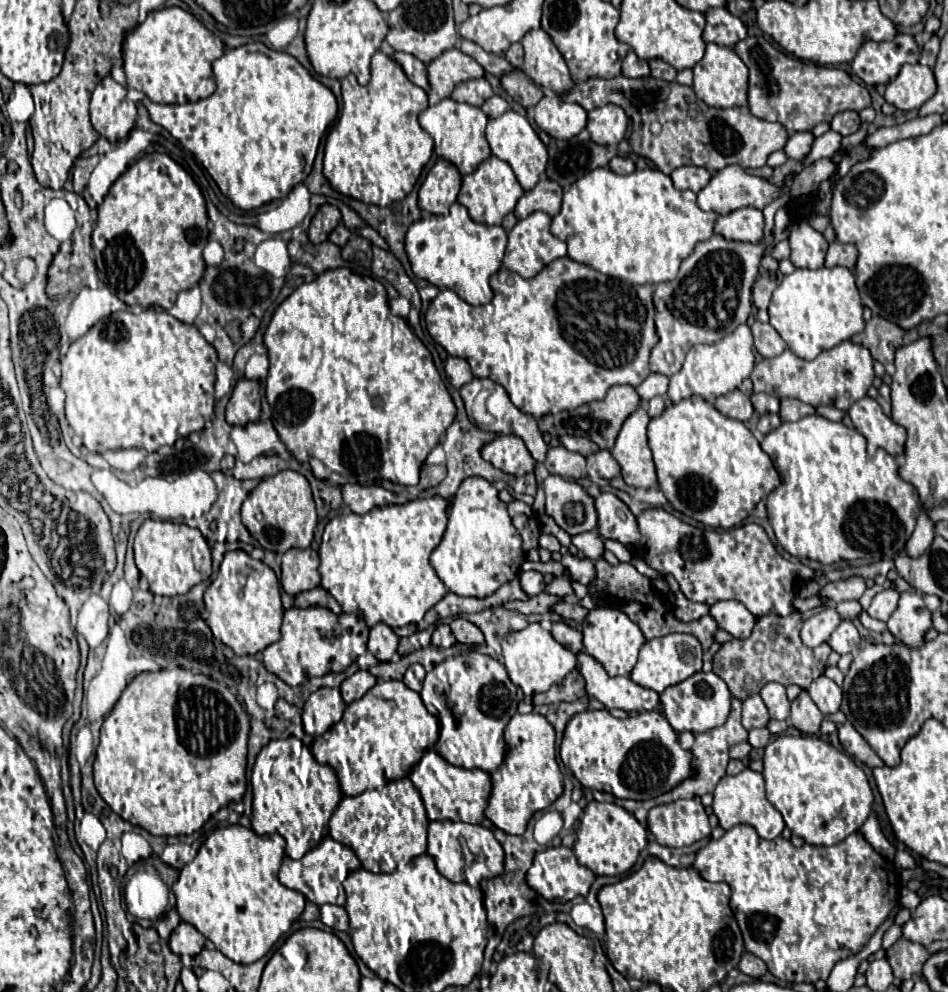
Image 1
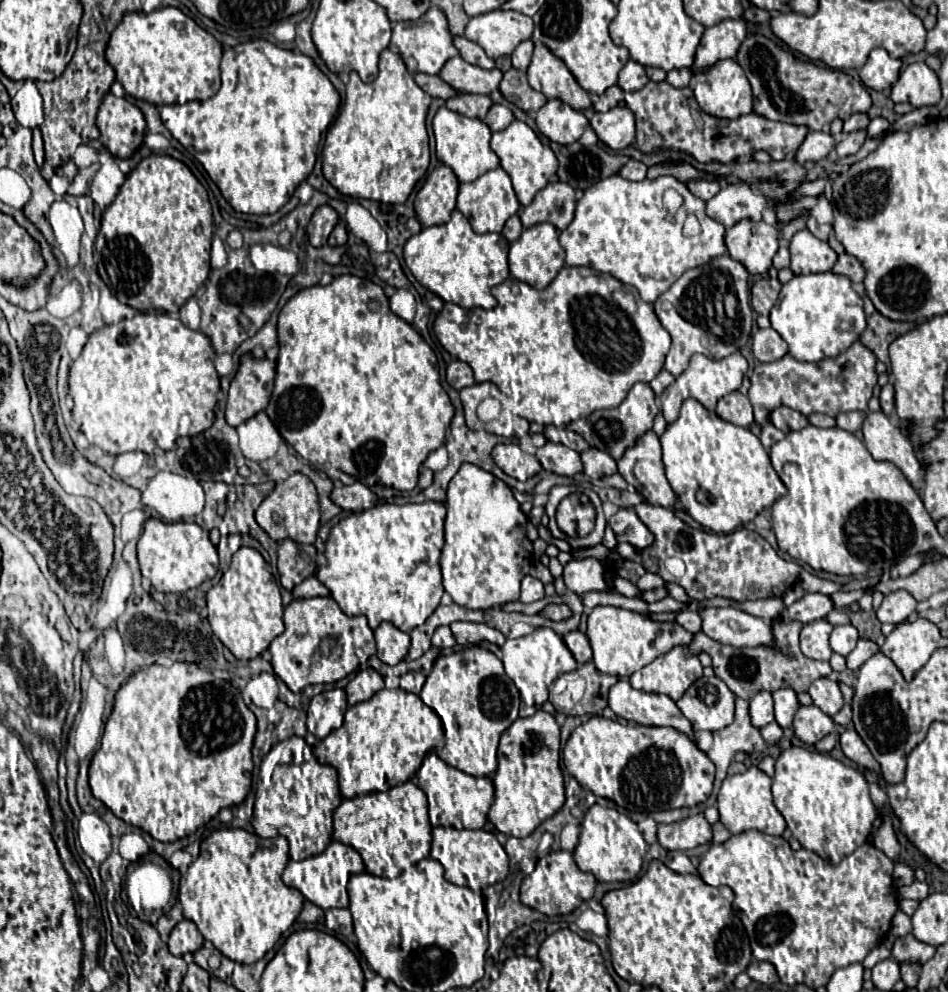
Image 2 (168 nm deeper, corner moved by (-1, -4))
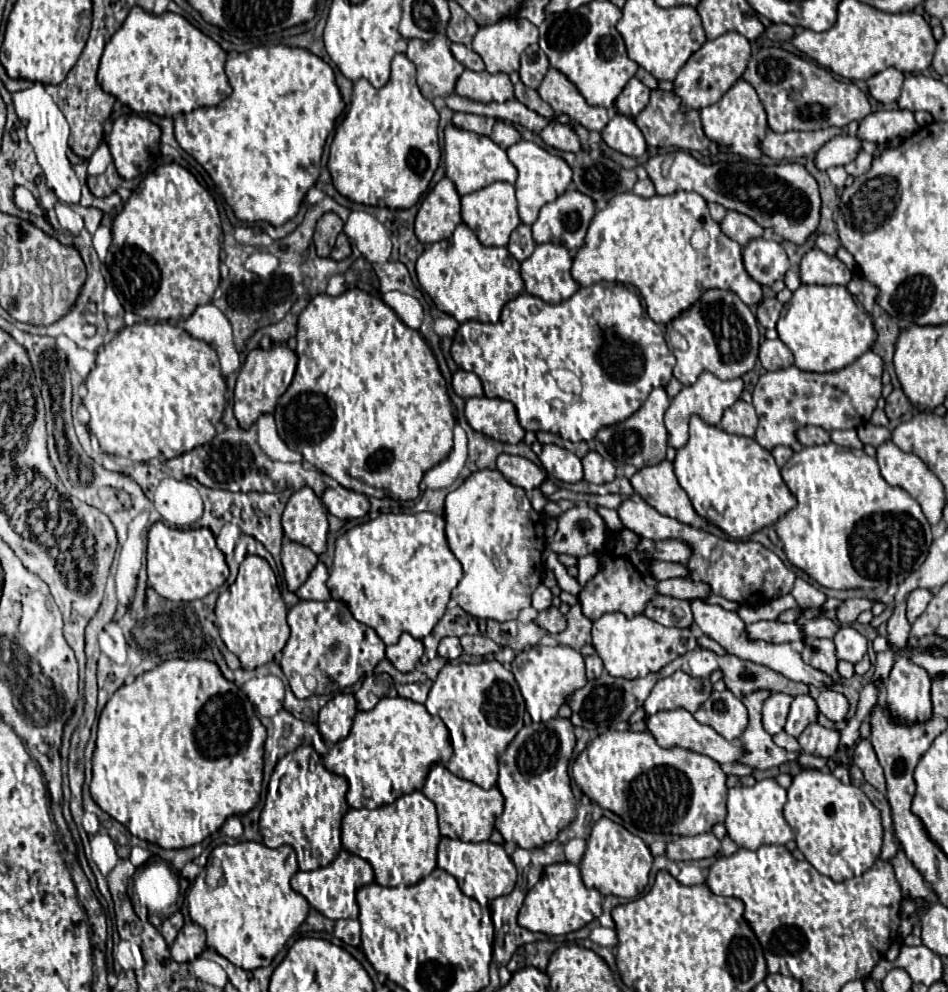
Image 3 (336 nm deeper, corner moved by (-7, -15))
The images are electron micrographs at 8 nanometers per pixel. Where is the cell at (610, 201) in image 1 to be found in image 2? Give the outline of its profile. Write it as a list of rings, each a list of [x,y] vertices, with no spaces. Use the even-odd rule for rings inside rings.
[[[615,174],[587,188],[577,202],[573,222],[561,232],[559,242],[565,250],[567,266],[589,266],[597,272],[611,274],[623,284],[635,286],[641,300],[649,304],[685,270],[703,266],[727,252],[725,226],[709,218],[705,214],[705,202],[693,196],[687,184],[673,176],[631,182]],[[667,188],[675,188],[683,196],[683,206],[677,214],[669,214],[663,208],[661,198]]]

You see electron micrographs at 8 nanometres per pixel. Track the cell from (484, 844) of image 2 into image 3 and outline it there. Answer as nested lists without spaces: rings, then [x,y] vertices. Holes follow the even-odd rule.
[[[441,837],[439,843],[439,855],[437,855],[437,867],[453,875],[461,887],[461,891],[479,901],[481,907],[489,907],[493,899],[507,895],[513,891],[517,881],[517,869],[511,861],[511,857],[505,853],[505,849],[497,843],[483,841],[483,843],[465,843],[461,839],[449,839]]]

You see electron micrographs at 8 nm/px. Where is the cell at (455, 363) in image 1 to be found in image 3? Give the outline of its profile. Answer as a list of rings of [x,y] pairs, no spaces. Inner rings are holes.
[[[459,369],[453,375],[453,391],[463,399],[483,395],[483,387],[481,387],[479,377],[475,373],[469,373],[469,371],[463,371],[463,369]]]

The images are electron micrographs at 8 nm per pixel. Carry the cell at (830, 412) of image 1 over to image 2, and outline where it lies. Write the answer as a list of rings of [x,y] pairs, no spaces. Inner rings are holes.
[[[843,412],[837,416],[837,426],[847,432],[857,432],[863,426],[867,412]]]

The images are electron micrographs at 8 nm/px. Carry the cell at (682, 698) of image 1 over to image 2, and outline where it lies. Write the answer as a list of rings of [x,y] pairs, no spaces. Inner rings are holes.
[[[703,676],[689,686],[677,706],[693,722],[695,730],[715,732],[733,722],[735,694],[717,676]]]

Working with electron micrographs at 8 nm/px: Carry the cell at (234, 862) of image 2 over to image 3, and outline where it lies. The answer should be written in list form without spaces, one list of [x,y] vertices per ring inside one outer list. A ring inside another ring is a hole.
[[[237,841],[233,845],[225,843],[225,845],[215,847],[211,855],[221,859],[223,877],[215,887],[209,887],[205,883],[205,871],[201,871],[201,875],[195,879],[187,895],[189,917],[193,923],[201,925],[207,931],[207,945],[213,947],[225,959],[229,959],[233,965],[247,971],[267,967],[273,961],[273,957],[285,947],[285,943],[293,937],[293,933],[299,929],[299,925],[305,921],[309,913],[307,899],[295,893],[289,885],[289,879],[293,877],[293,873],[299,871],[295,851],[289,845],[271,849],[255,841]]]

